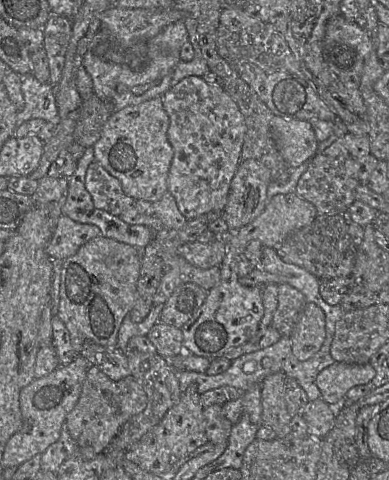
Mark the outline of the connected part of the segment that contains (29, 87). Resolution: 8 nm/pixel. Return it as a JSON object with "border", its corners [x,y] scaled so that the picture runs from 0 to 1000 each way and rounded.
{"border":[[[85,154],[57,160],[54,188],[64,219],[44,235],[44,265],[80,248],[111,248],[118,254],[149,260],[154,244],[139,181],[129,173],[98,169]]]}

